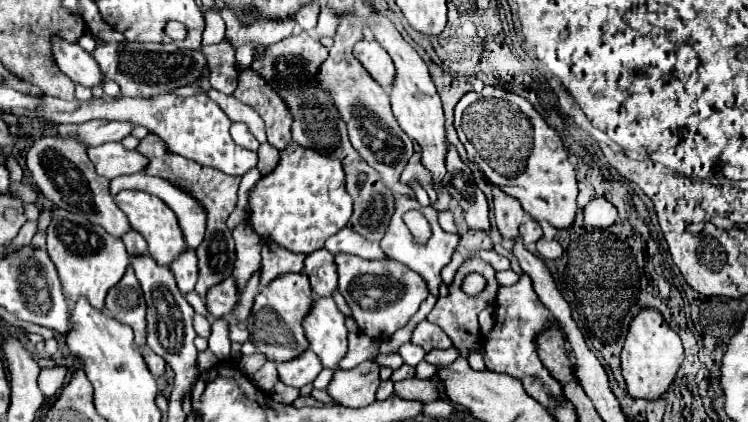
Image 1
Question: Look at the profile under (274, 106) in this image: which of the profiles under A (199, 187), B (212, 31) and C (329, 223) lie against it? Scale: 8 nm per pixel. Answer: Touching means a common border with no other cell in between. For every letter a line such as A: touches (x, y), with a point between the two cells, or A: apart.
A: apart
B: apart
C: touches (285, 145)

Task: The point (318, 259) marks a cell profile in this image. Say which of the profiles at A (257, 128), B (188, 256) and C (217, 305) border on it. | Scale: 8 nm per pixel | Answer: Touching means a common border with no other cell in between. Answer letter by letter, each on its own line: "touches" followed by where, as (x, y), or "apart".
A: apart
B: apart
C: apart

